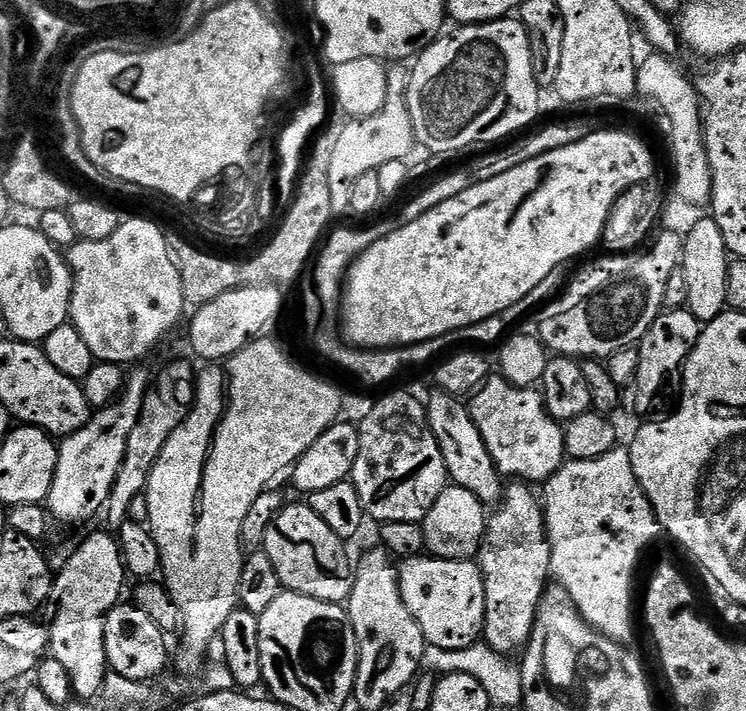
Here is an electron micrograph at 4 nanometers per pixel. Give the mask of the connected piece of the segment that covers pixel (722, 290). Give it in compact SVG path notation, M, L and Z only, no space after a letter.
M705 218L696 220L692 229L682 236L682 251L680 253L679 271L684 278L684 298L687 311L694 314L694 318L707 322L718 318L725 311L728 299L726 298L726 274L730 253L724 245L722 230L718 230L715 220Z

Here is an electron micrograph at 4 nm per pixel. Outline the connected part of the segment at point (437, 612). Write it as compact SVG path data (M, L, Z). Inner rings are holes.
M428 554L409 556L398 568L398 589L400 601L412 615L412 623L417 633L424 635L424 644L434 648L455 650L463 648L473 639L472 631L478 628L478 589L480 578L477 565L463 560L442 560Z

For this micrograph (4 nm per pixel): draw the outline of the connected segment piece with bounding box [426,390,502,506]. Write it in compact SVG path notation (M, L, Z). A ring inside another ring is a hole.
M439 390L433 393L428 404L426 400L426 423L442 450L449 481L457 488L470 490L470 494L474 494L484 505L491 505L501 497L502 474L496 468L496 463L492 461L482 442L478 426L472 420L471 411L465 405L463 408L455 400L455 395Z

